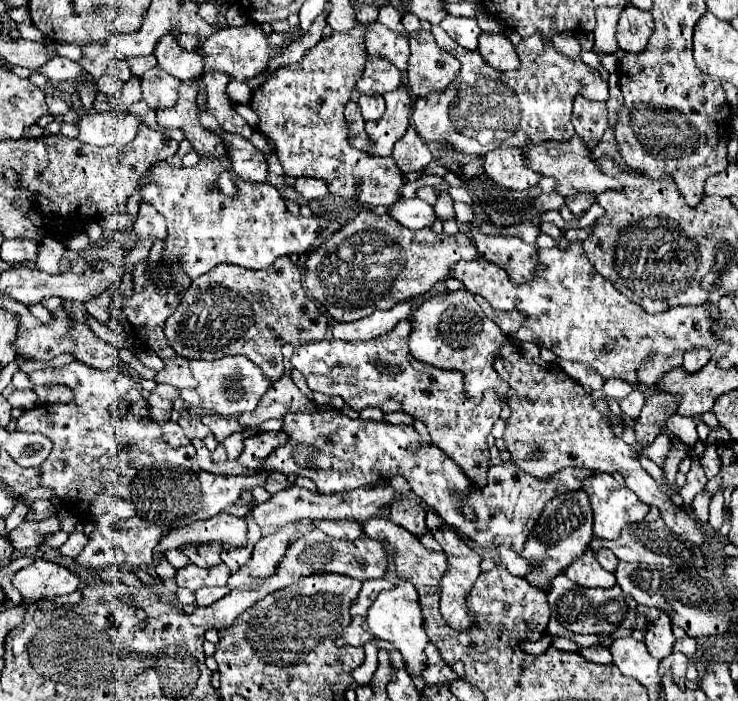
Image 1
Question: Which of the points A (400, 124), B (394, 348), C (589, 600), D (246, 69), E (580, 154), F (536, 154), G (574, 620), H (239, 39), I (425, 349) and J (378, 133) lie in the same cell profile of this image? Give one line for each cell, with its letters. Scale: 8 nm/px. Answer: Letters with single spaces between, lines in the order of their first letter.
A J
B
C G
D H
E F
I

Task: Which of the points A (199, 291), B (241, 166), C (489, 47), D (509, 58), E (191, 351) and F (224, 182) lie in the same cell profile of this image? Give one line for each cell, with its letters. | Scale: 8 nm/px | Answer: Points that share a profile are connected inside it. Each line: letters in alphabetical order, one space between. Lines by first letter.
A E
B
C D
F

